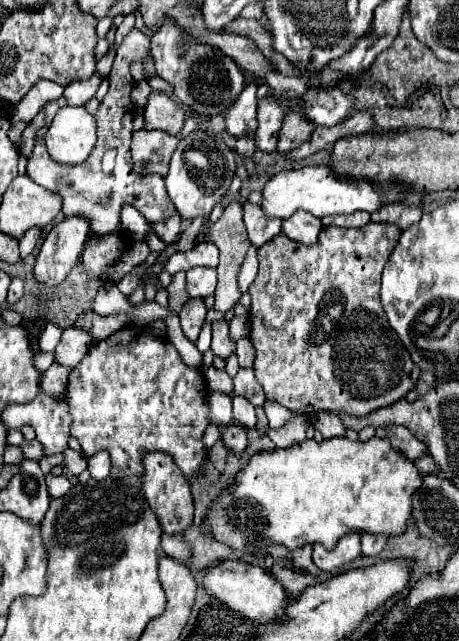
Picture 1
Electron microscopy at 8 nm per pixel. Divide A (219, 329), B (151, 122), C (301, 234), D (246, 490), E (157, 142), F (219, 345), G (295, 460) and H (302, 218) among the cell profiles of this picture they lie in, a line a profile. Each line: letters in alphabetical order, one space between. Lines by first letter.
A F
B
C H
D G
E

